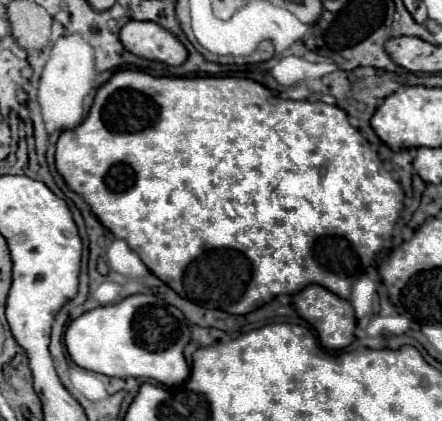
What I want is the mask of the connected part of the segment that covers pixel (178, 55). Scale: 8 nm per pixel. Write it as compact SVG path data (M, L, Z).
M127 22L119 40L127 52L151 62L179 66L187 58L185 46L155 22Z

